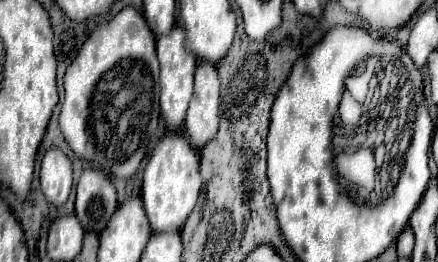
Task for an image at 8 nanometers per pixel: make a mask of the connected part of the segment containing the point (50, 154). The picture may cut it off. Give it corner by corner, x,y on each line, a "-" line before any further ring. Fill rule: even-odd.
50,147
44,153
40,167
40,189
46,195
46,199
56,207
64,205
70,195
72,163
58,147

